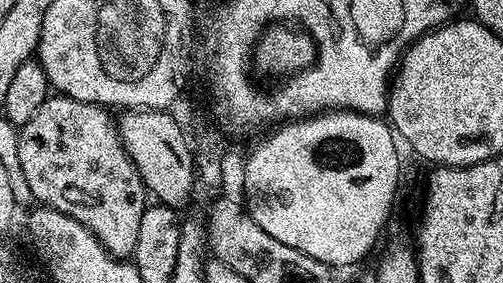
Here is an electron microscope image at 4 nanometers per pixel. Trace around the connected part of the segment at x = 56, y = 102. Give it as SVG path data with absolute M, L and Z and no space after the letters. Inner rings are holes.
M60 94L49 95L43 106L31 114L31 122L20 125L17 168L38 205L54 208L75 218L75 222L87 226L87 230L99 238L101 245L112 256L129 258L139 242L139 222L143 222L147 207L147 189L123 146L121 135L117 133L117 120L109 115L110 109L100 104L79 102Z

